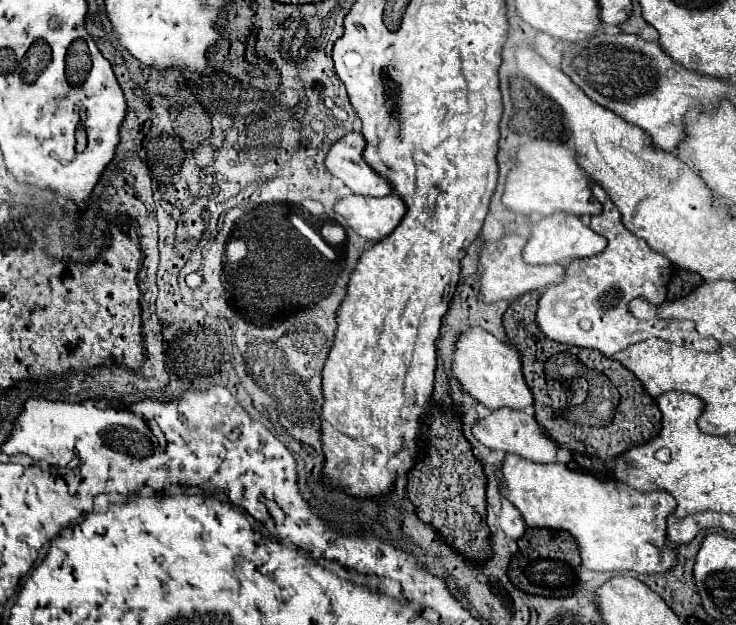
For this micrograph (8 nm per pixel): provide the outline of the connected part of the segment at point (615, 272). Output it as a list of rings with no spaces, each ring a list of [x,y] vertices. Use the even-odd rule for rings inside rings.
[[[592,183],[592,193],[602,203],[604,211],[600,215],[590,217],[590,229],[604,235],[608,239],[608,245],[602,253],[594,257],[574,259],[566,267],[566,279],[544,291],[536,313],[540,331],[552,341],[568,343],[574,347],[592,347],[608,357],[650,337],[674,341],[694,351],[716,353],[720,349],[718,341],[714,341],[712,337],[700,337],[692,321],[678,321],[678,319],[640,321],[630,315],[628,303],[634,297],[642,295],[646,301],[654,305],[664,303],[666,285],[672,275],[672,263],[666,261],[664,255],[652,251],[646,245],[646,241],[642,241],[622,225],[618,207],[614,207],[608,193],[598,183]]]

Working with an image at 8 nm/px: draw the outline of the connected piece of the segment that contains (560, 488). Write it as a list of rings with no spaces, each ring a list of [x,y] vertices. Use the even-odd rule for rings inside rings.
[[[508,453],[502,467],[508,501],[524,515],[528,527],[562,529],[576,537],[582,565],[594,571],[636,571],[636,573],[666,573],[676,565],[676,549],[666,537],[666,517],[676,509],[676,501],[666,491],[640,493],[626,483],[614,479],[604,481],[586,473],[568,469],[564,463],[532,463],[524,457]]]

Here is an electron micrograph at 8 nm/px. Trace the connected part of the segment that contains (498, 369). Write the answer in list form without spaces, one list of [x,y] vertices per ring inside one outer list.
[[[480,327],[468,329],[466,333],[458,335],[452,371],[460,381],[462,389],[492,411],[500,407],[512,407],[516,411],[522,411],[532,405],[532,393],[522,375],[520,353]]]

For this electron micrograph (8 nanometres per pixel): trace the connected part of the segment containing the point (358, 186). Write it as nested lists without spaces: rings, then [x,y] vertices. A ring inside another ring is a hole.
[[[348,133],[328,151],[326,167],[334,177],[342,179],[352,189],[352,193],[386,197],[388,193],[392,193],[392,187],[382,175],[366,165],[362,157],[364,147],[366,143],[360,133]]]

